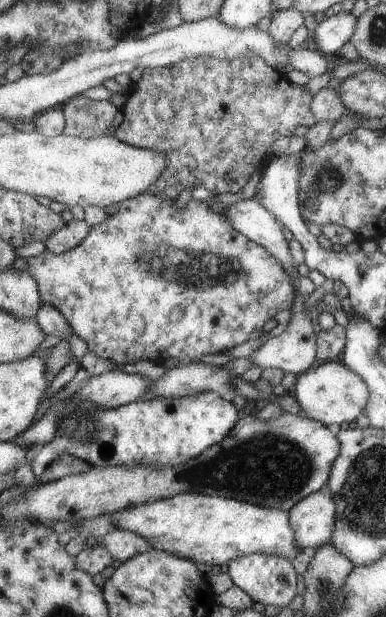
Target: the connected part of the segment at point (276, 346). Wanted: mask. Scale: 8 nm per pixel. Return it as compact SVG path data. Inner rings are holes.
M299 276L299 280L295 283L294 288L295 299L291 307L291 318L286 330L278 334L278 336L264 340L264 342L260 344L260 347L256 348L256 350L250 354L250 364L252 367L279 369L284 374L292 373L297 376L316 364L315 335L314 330L312 330L312 324L310 323L310 308L304 306L304 300L307 300L308 296L315 291L315 286L307 277L303 278Z

